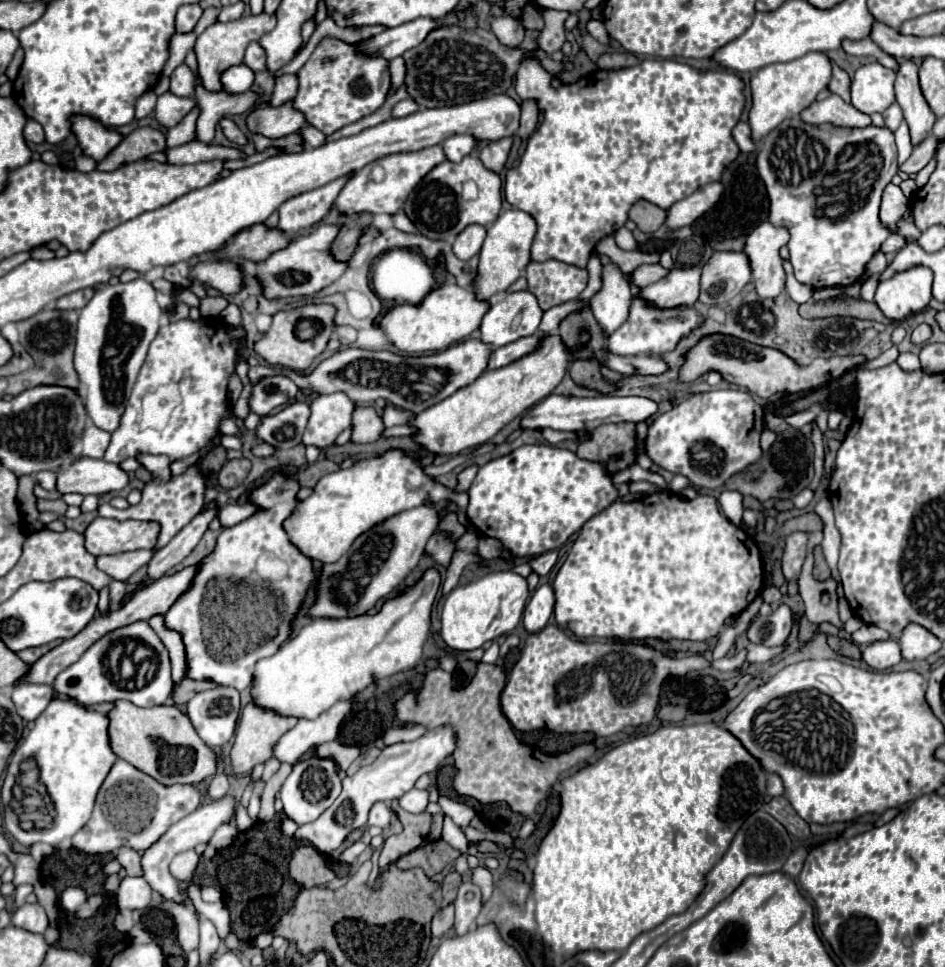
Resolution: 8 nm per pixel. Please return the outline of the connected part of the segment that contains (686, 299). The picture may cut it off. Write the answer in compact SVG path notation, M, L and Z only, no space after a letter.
M669 251L660 254L660 264L670 269L670 275L658 283L648 285L644 289L644 297L648 297L648 301L656 301L660 309L668 309L676 305L694 305L700 297L702 267L676 269Z

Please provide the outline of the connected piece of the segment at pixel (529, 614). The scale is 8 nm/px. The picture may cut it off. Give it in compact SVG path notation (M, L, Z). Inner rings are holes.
M540 585L532 593L532 597L524 609L524 627L530 633L544 629L552 617L552 611L554 611L554 591L550 585Z

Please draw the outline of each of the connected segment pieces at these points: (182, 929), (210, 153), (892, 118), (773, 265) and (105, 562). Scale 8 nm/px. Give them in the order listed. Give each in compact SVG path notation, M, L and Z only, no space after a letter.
M192 901L188 905L164 905L164 909L174 917L176 921L176 937L184 951L192 951L198 947L198 919L196 909Z
M190 141L186 145L166 149L166 163L170 165L186 165L186 163L200 163L200 161L214 161L214 159L240 159L246 157L234 147L210 145L202 141Z
M890 105L884 113L882 113L882 117L884 117L884 123L886 123L886 127L890 129L890 131L896 131L898 129L898 125L902 123L902 109L900 109L900 105Z
M770 221L760 223L746 241L744 253L752 261L752 283L760 297L778 297L784 289L786 273L780 263L780 249L790 235L784 227L774 227Z
M142 549L142 551L118 553L118 555L104 555L104 557L98 557L96 565L100 565L100 569L110 577L116 577L118 581L126 581L140 567L148 565L154 553L156 549Z

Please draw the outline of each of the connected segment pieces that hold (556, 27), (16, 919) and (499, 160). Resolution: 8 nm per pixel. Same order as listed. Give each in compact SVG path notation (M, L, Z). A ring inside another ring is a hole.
M544 11L544 31L538 37L538 45L550 55L558 49L562 49L564 43L564 21L568 17L568 13L560 13L560 11Z
M24 903L22 907L18 907L12 913L12 925L32 931L32 933L44 933L48 927L48 917L46 917L46 911L42 905Z
M512 137L484 143L482 149L480 149L480 161L484 163L486 169L490 169L494 173L500 173L504 163L506 163L506 159L508 159L510 147L512 147Z

